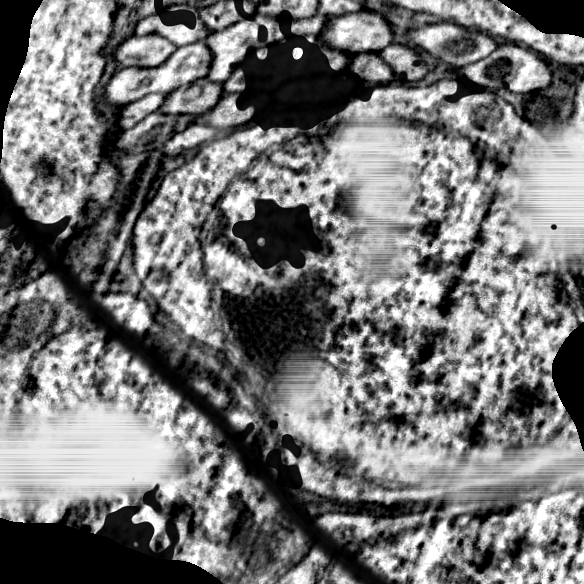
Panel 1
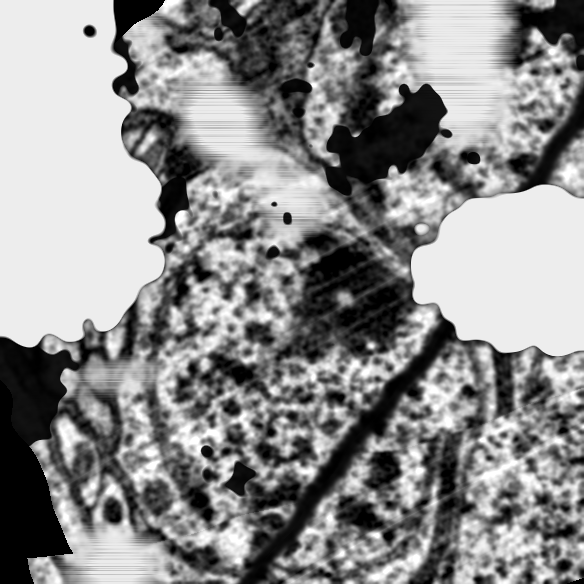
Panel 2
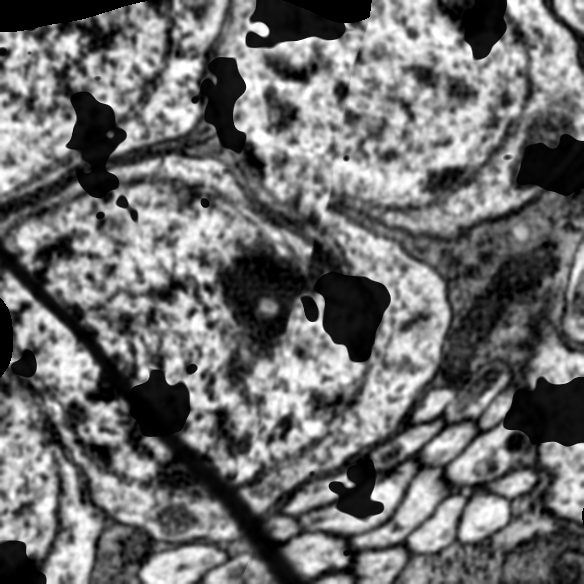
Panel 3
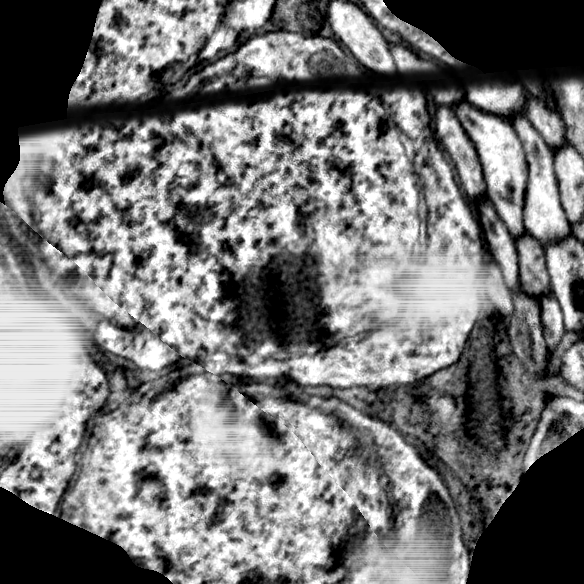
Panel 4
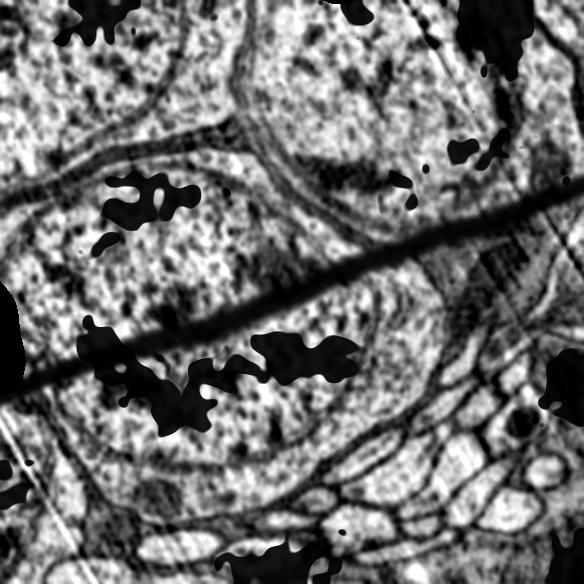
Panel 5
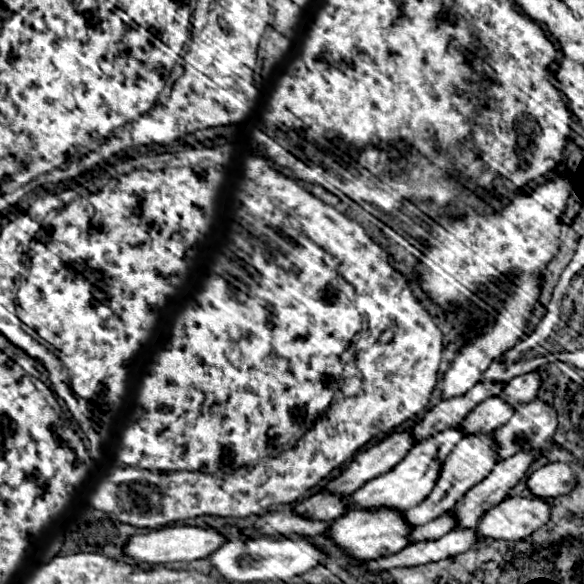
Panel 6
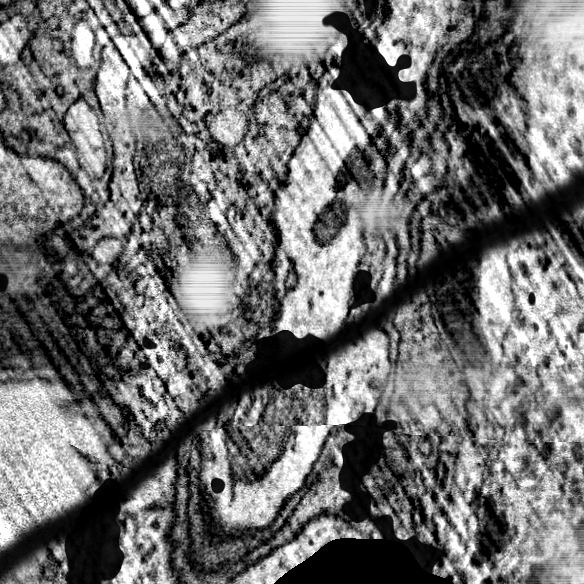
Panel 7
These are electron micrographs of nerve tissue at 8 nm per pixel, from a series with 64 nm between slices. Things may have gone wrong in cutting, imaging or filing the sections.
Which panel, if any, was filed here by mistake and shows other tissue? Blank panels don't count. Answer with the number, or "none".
7

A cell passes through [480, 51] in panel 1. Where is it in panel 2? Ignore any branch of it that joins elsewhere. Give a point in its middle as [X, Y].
[79, 457]

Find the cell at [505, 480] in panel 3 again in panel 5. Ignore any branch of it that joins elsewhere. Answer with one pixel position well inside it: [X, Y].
[546, 472]

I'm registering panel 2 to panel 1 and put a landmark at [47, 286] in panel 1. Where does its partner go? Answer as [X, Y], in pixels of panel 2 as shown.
[326, 31]

